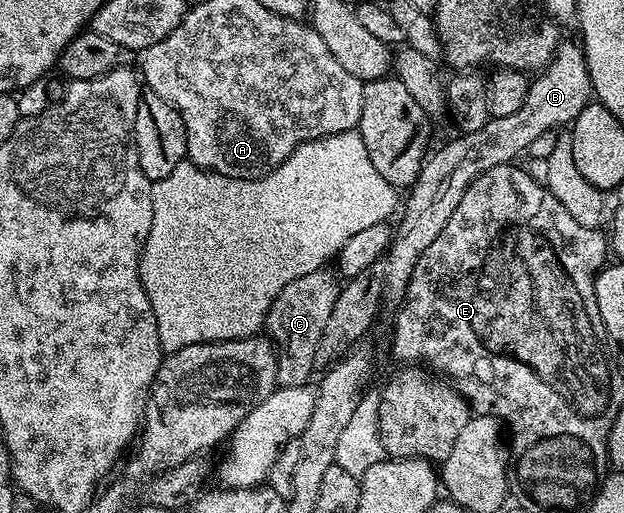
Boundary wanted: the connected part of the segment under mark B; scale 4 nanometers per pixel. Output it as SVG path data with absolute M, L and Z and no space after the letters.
M565 40L557 47L552 62L530 81L527 100L523 100L523 108L519 108L519 112L511 112L511 116L503 116L502 118L490 117L489 122L483 124L483 128L479 128L479 132L461 134L460 136L456 136L457 138L451 139L450 142L443 143L438 150L436 147L426 157L425 163L421 165L417 183L408 191L409 199L406 202L404 199L403 210L405 206L405 215L402 216L397 230L395 226L395 233L392 235L389 249L384 255L384 301L388 305L390 302L393 308L400 307L401 303L404 302L407 284L415 272L415 264L419 260L419 256L438 238L439 232L443 232L447 220L451 220L451 212L455 212L455 208L459 208L459 200L463 200L463 192L467 192L467 188L480 174L496 166L510 165L514 160L517 160L517 157L528 146L535 145L544 134L551 133L556 126L568 127L577 119L579 112L583 112L583 108L593 97L594 92L593 85L591 84L591 76L585 63L584 45L580 41L569 42L569 40Z

